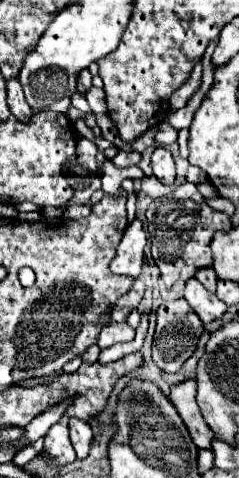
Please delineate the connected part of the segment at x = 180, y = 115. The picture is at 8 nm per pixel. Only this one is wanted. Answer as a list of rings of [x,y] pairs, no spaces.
[[[202,77],[200,89],[190,97],[190,101],[186,103],[186,107],[176,109],[176,111],[170,111],[168,117],[166,117],[166,123],[172,125],[172,127],[178,129],[178,131],[180,131],[180,129],[188,129],[190,123],[192,123],[192,117],[194,117],[194,113],[196,113],[196,107],[200,107],[200,103],[202,103],[202,99],[204,99],[210,83],[212,83],[212,77]]]

